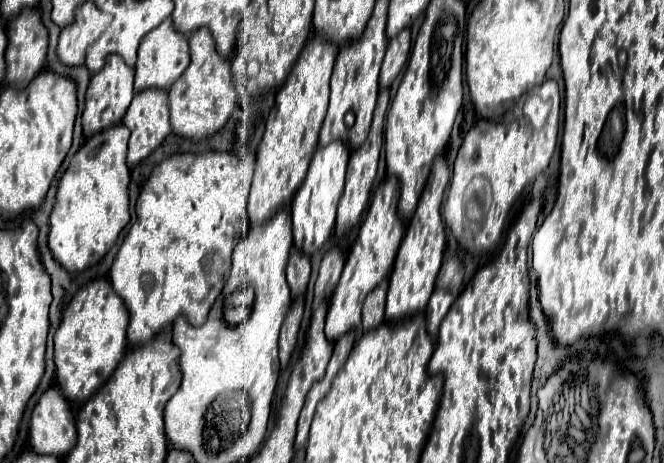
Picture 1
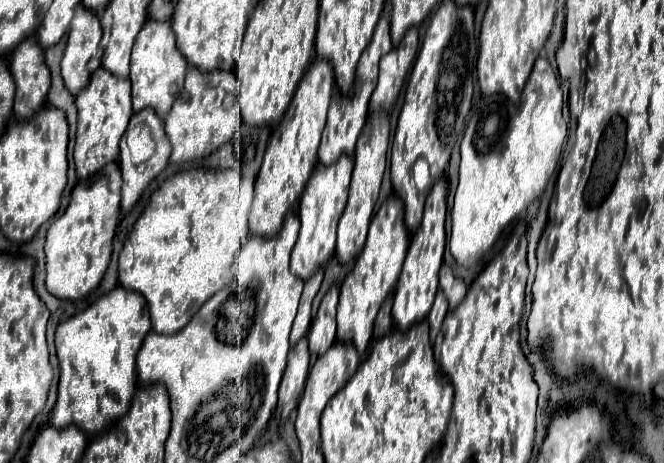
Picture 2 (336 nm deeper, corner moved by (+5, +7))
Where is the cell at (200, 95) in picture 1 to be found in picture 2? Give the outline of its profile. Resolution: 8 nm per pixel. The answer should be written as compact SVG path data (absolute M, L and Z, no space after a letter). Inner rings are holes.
M188 67L184 89L164 119L166 137L172 145L170 163L184 163L208 157L218 147L232 141L238 123L240 105L234 73L202 73L196 67Z

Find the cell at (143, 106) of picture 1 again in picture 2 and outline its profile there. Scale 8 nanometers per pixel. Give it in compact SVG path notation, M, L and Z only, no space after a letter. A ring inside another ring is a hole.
M144 109L132 117L132 123L146 123L150 129L150 135L154 139L154 153L142 161L134 163L130 157L130 149L126 145L126 139L122 139L122 153L120 153L120 171L122 171L122 201L120 201L120 213L126 215L130 209L138 203L146 187L152 179L158 177L158 173L168 165L168 153L170 145L164 133L164 123L156 115L154 109Z

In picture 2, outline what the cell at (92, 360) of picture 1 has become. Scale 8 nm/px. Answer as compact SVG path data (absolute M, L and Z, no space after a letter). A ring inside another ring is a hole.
M116 287L88 309L58 325L56 353L60 361L60 387L50 425L64 429L76 425L96 435L128 411L136 391L136 353L150 331L150 313L144 297Z

